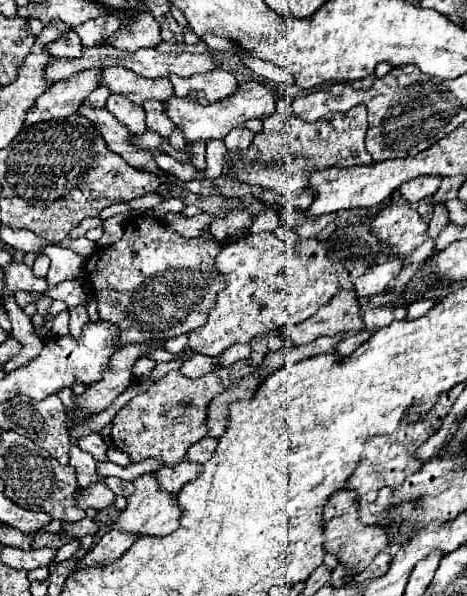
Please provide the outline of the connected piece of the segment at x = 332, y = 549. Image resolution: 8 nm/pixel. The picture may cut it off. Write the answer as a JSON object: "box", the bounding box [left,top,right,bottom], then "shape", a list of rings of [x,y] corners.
{"box":[324,490,388,578],"shape":[[[348,490],[334,492],[328,500],[328,504],[324,506],[324,512],[342,512],[342,516],[330,516],[324,520],[324,548],[328,554],[338,558],[338,562],[344,566],[348,578],[366,570],[368,564],[374,560],[374,556],[380,550],[384,550],[388,544],[388,536],[386,536],[384,528],[362,524],[356,516],[356,508],[358,508],[356,494],[348,492]]]}

